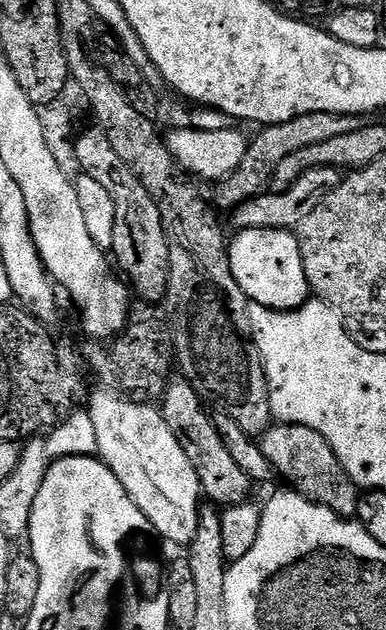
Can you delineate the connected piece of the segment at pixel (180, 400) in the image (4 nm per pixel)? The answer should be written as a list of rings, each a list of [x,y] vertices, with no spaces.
[[[188,379],[180,380],[184,381],[173,380],[164,392],[162,412],[170,431],[174,431],[179,437],[186,451],[186,459],[194,463],[203,496],[207,500],[209,497],[213,501],[209,502],[216,507],[245,504],[251,498],[248,496],[254,489],[254,482],[246,475],[246,471],[242,471],[242,467],[238,467],[238,463],[234,463],[230,451],[226,451],[226,443],[222,443],[222,435],[218,435],[213,414],[208,414],[209,406],[198,392],[197,386],[192,386]]]

